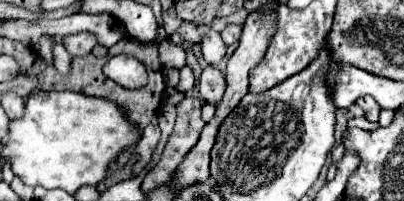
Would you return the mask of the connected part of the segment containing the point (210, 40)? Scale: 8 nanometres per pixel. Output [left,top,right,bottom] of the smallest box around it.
[201,30,227,60]

